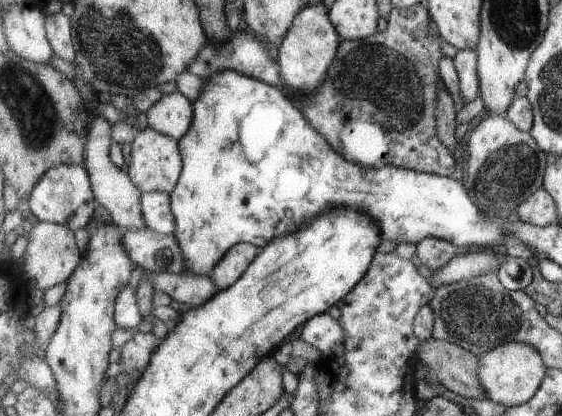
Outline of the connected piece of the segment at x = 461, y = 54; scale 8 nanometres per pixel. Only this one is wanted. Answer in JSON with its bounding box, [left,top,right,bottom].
[453,50,481,104]

